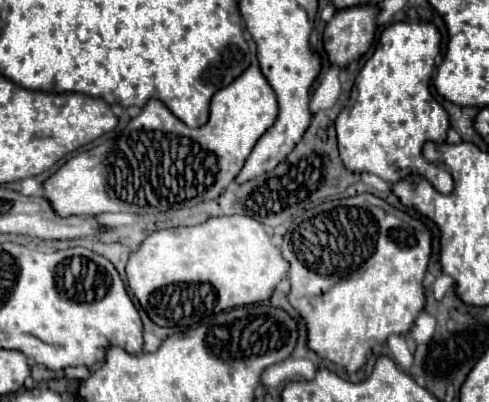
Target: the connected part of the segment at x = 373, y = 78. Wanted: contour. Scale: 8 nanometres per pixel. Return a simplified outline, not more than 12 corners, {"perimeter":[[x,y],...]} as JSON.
{"perimeter":[[390,24],[336,118],[352,172],[390,184],[424,176],[444,142],[430,94],[440,52],[432,24]]}

